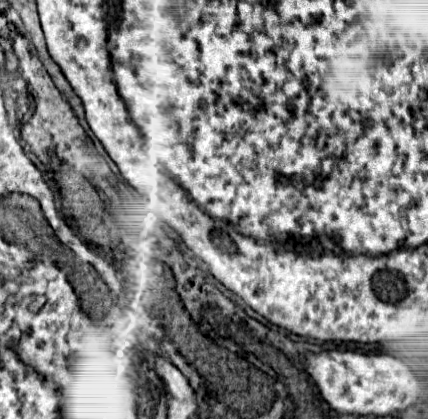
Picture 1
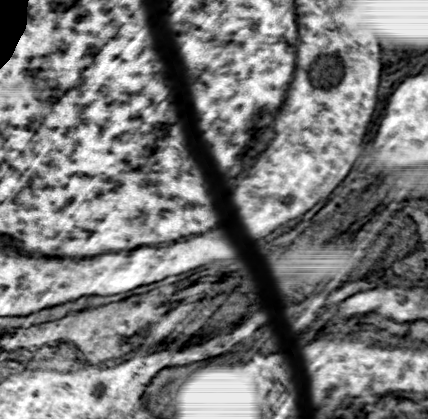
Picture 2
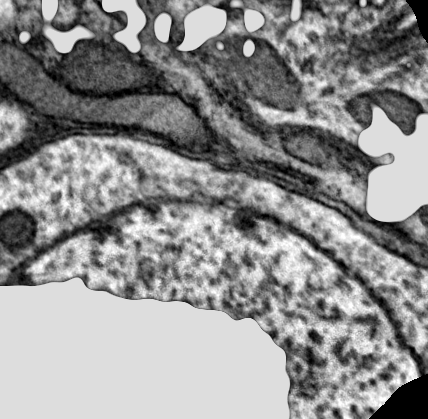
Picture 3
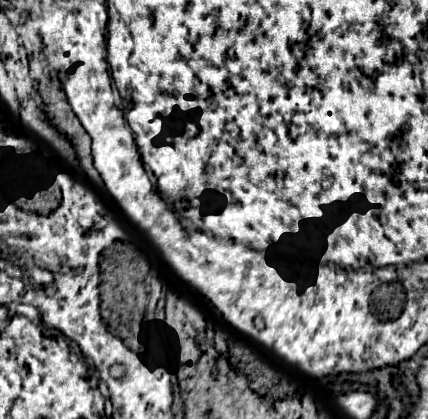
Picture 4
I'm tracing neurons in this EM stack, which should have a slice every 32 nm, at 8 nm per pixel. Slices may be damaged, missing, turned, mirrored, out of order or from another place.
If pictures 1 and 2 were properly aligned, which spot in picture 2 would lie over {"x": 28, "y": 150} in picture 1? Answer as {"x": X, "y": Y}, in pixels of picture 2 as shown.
{"x": 111, "y": 363}

